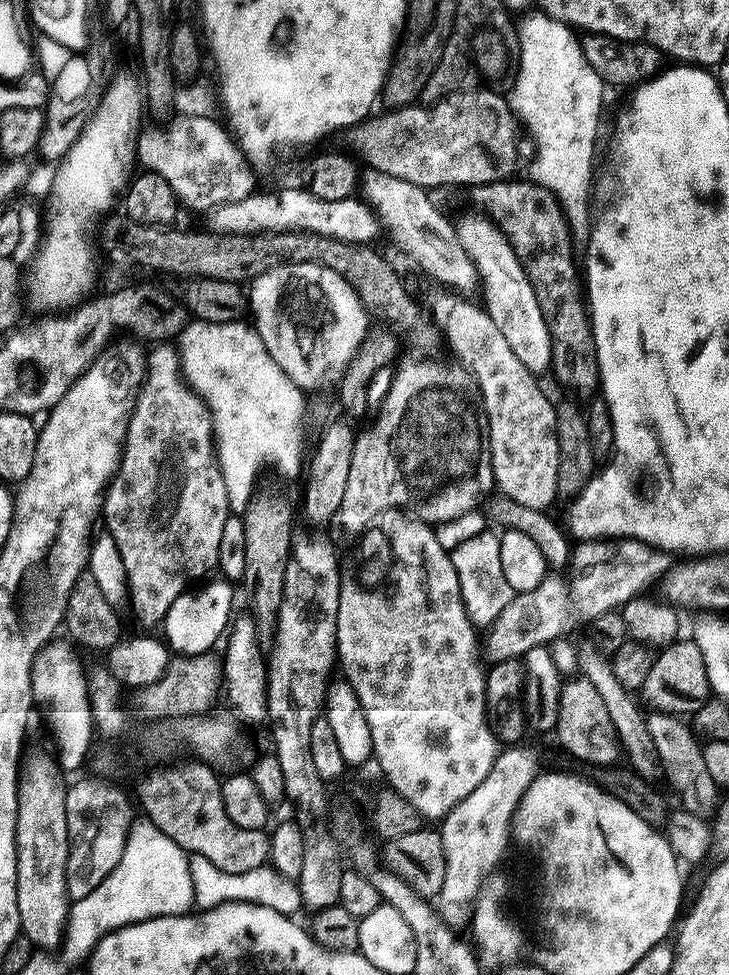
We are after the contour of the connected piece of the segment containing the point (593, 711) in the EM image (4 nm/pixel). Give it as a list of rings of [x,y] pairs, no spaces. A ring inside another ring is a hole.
[[[583,678],[565,679],[560,690],[558,718],[554,725],[554,736],[576,760],[585,760],[588,764],[615,765],[615,760],[622,756],[620,742],[616,738],[614,722],[602,702],[602,694],[590,682]]]

